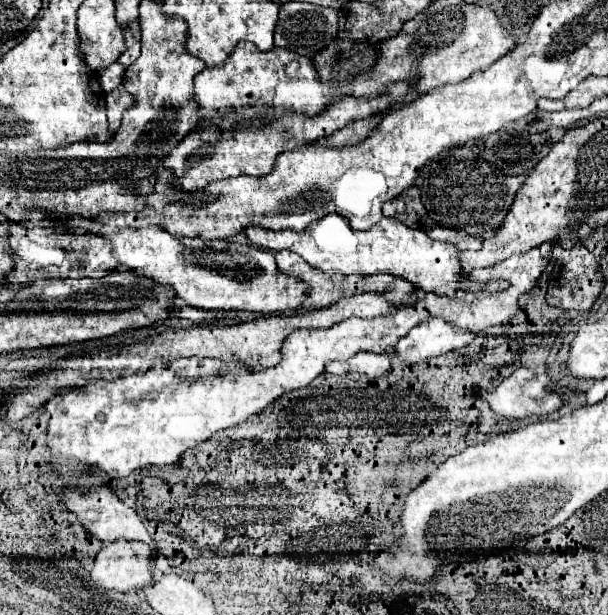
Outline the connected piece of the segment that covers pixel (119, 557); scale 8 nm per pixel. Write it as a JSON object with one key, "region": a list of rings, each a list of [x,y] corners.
{"region":[[[114,541],[100,549],[90,571],[98,587],[130,593],[152,583],[150,577],[150,547],[144,543]]]}

